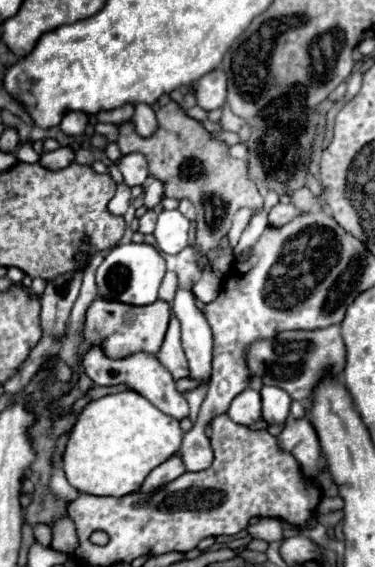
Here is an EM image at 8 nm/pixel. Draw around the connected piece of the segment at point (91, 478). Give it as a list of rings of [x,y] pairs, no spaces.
[[[122,391],[90,401],[70,433],[62,469],[72,487],[90,495],[122,497],[134,493],[146,475],[170,459],[182,443],[180,423],[164,415],[146,397],[136,391]]]

